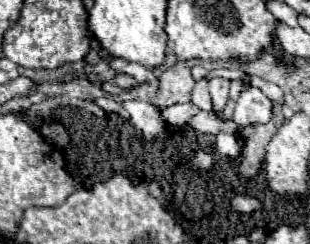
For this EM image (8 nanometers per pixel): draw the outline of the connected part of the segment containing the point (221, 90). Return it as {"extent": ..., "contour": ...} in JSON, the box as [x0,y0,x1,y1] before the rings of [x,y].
{"extent":[210,79,230,111],"contour":[[[212,79],[210,81],[210,95],[212,95],[212,103],[214,103],[214,109],[222,111],[226,101],[228,101],[228,89],[230,89],[230,81],[228,79]]]}

